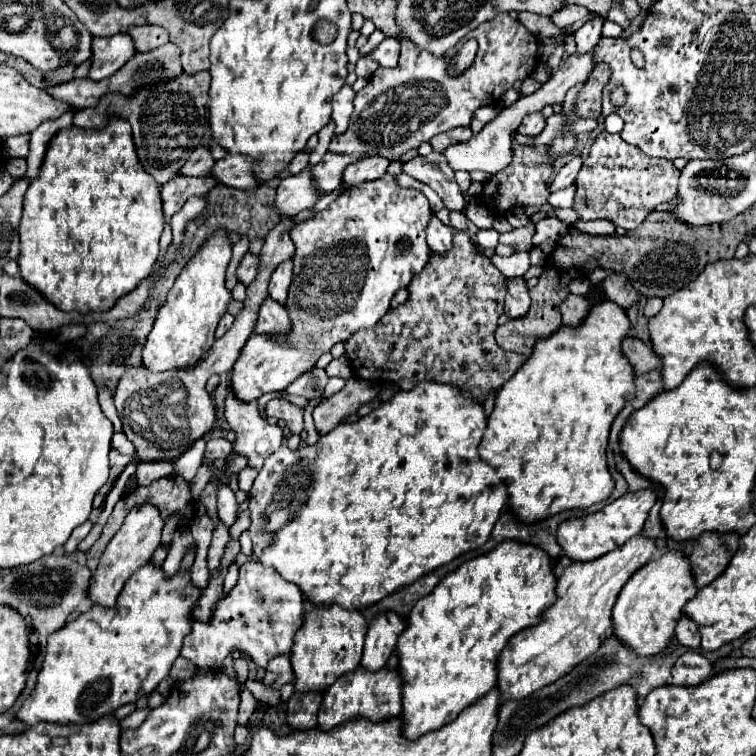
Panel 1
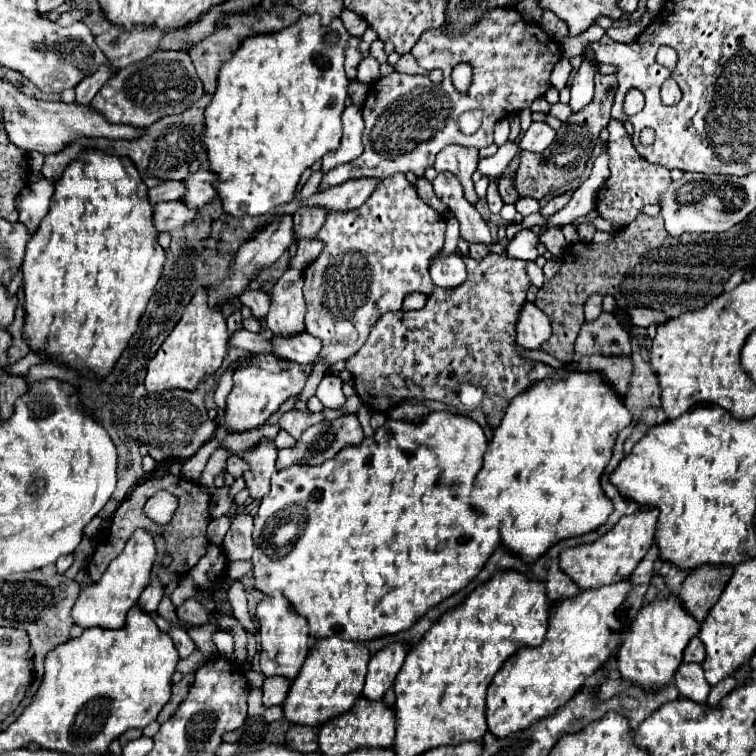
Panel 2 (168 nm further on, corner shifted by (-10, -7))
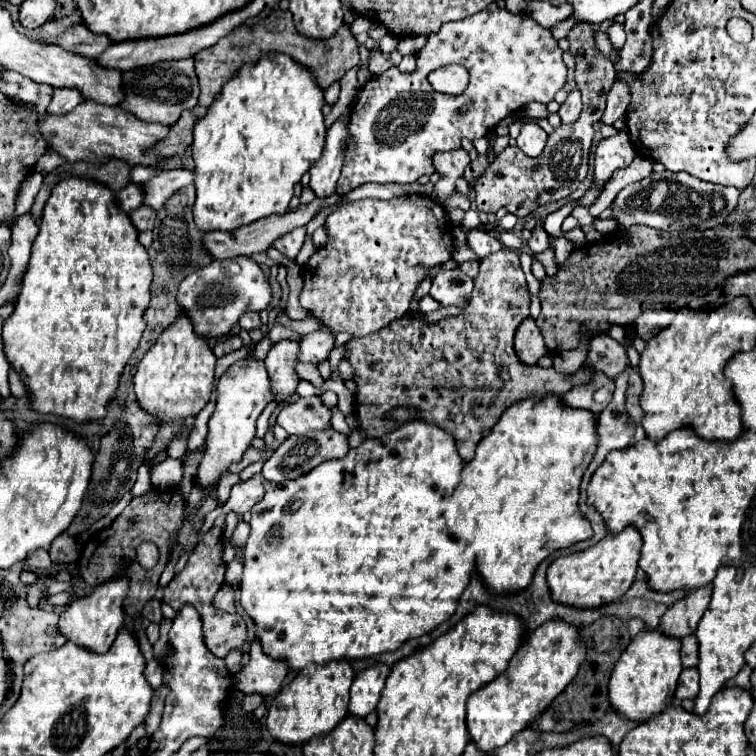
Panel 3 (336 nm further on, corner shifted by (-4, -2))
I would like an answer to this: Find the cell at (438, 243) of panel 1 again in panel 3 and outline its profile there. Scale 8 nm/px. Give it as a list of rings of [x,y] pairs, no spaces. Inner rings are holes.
[[[440,269],[432,281],[430,297],[434,297],[444,307],[450,305],[462,307],[468,303],[472,289],[474,289],[472,279],[466,277],[460,269],[450,269],[450,271]]]

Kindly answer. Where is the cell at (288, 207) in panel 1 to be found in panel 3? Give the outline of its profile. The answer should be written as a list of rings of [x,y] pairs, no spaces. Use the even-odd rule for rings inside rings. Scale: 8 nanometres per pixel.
[[[236,257],[232,263],[240,267],[240,271],[232,277],[228,277],[228,261],[212,261],[208,267],[190,273],[178,287],[176,301],[182,313],[192,321],[194,333],[204,339],[228,337],[246,311],[260,313],[268,309],[272,301],[270,283],[264,279],[264,273],[254,259]]]

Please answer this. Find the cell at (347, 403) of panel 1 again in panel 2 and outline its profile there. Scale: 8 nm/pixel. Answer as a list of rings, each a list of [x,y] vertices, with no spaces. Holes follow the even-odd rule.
[[[344,414],[336,420],[324,420],[310,426],[302,438],[290,450],[280,450],[278,470],[292,464],[322,464],[334,458],[338,450],[350,444],[360,444],[364,440],[362,426],[356,414]]]

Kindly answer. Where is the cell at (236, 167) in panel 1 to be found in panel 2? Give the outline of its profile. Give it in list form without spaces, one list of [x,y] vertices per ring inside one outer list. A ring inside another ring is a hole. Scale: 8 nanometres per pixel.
[[[198,170],[196,174],[190,174],[186,178],[188,192],[182,200],[186,200],[188,206],[194,206],[194,208],[202,208],[204,204],[212,202],[214,198],[218,198],[216,178],[218,178],[218,174],[210,172],[210,170]]]

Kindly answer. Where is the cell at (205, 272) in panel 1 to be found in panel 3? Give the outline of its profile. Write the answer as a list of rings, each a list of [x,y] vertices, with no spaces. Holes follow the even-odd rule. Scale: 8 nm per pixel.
[[[178,317],[160,335],[156,345],[144,355],[138,365],[138,371],[133,377],[138,405],[160,425],[196,417],[210,401],[214,387],[214,365],[216,357],[208,341],[204,341],[204,337],[196,337],[196,333],[192,333],[192,325],[188,325],[184,317]]]

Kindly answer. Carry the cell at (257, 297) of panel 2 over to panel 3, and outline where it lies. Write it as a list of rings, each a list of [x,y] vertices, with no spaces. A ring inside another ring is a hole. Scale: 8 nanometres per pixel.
[[[246,313],[242,319],[240,319],[240,329],[244,329],[244,331],[252,331],[252,329],[258,329],[258,327],[262,327],[262,323],[260,323],[260,317],[256,315],[256,313]]]

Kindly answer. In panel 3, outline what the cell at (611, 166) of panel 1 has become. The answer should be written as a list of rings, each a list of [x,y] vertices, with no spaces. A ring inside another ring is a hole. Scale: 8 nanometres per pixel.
[[[616,77],[616,81],[614,81],[610,93],[608,93],[608,103],[606,103],[602,123],[612,125],[618,117],[622,117],[626,113],[628,103],[630,103],[630,87],[628,87],[628,83],[624,79]]]

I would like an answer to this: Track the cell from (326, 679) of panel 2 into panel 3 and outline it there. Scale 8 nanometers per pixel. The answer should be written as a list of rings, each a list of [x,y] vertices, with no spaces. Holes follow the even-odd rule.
[[[332,661],[332,665],[324,665],[324,669],[316,669],[316,665],[304,669],[300,677],[294,677],[274,695],[266,715],[270,735],[284,745],[304,745],[316,735],[330,733],[348,715],[348,689],[352,679],[352,667],[344,665],[344,661]]]

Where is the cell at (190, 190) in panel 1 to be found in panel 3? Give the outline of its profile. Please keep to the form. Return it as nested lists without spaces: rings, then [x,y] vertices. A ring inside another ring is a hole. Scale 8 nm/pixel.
[[[142,205],[140,209],[134,209],[132,213],[128,213],[128,217],[130,217],[130,221],[132,221],[132,225],[136,227],[138,233],[152,229],[152,225],[156,223],[154,209],[148,209],[146,205]]]

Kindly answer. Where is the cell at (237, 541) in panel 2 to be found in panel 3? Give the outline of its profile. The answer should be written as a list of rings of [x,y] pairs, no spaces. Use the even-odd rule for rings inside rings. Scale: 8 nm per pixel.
[[[236,554],[236,557],[232,562],[226,565],[226,572],[225,572],[225,581],[232,585],[239,577],[242,576],[243,573],[243,565],[237,558],[239,555]]]

